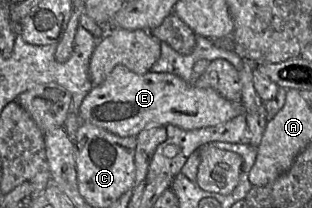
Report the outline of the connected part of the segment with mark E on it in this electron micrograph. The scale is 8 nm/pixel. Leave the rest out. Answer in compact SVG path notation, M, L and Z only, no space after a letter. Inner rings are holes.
M116 66L106 80L93 86L79 109L81 122L88 122L120 137L136 136L145 129L174 125L195 130L223 124L244 113L241 102L228 101L215 90L198 88L169 73L136 74Z

